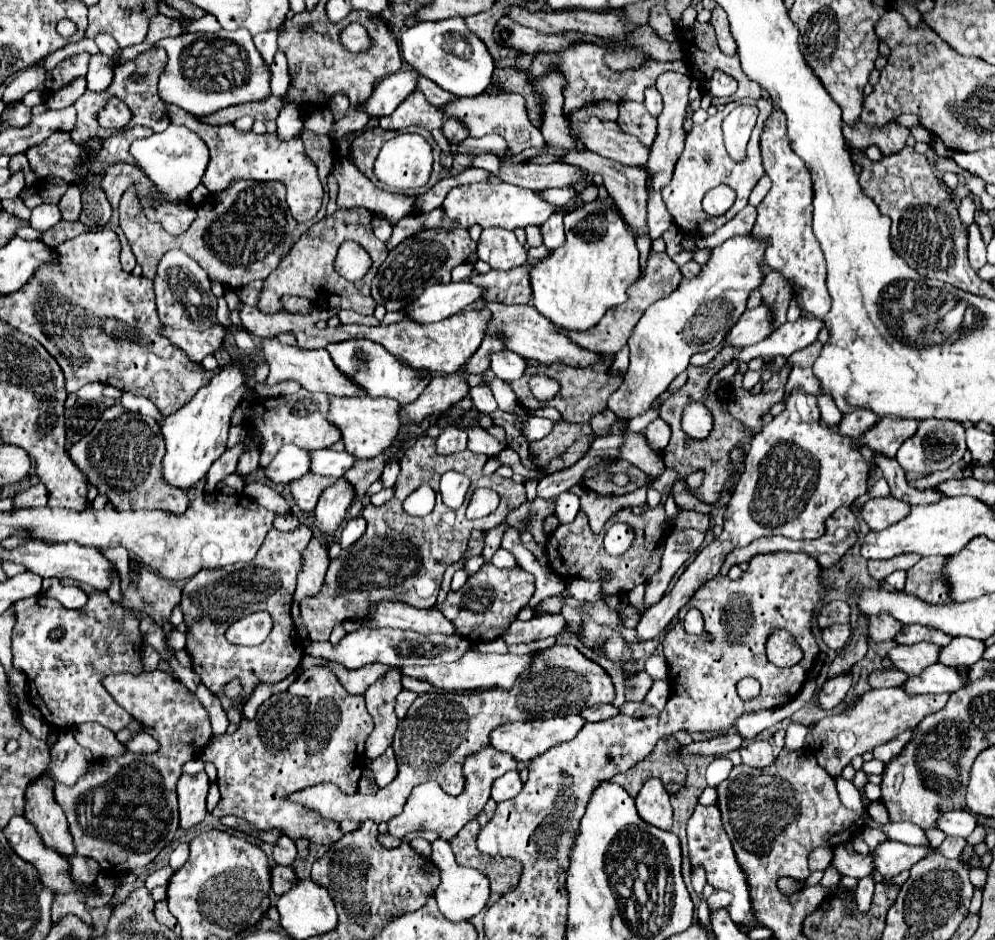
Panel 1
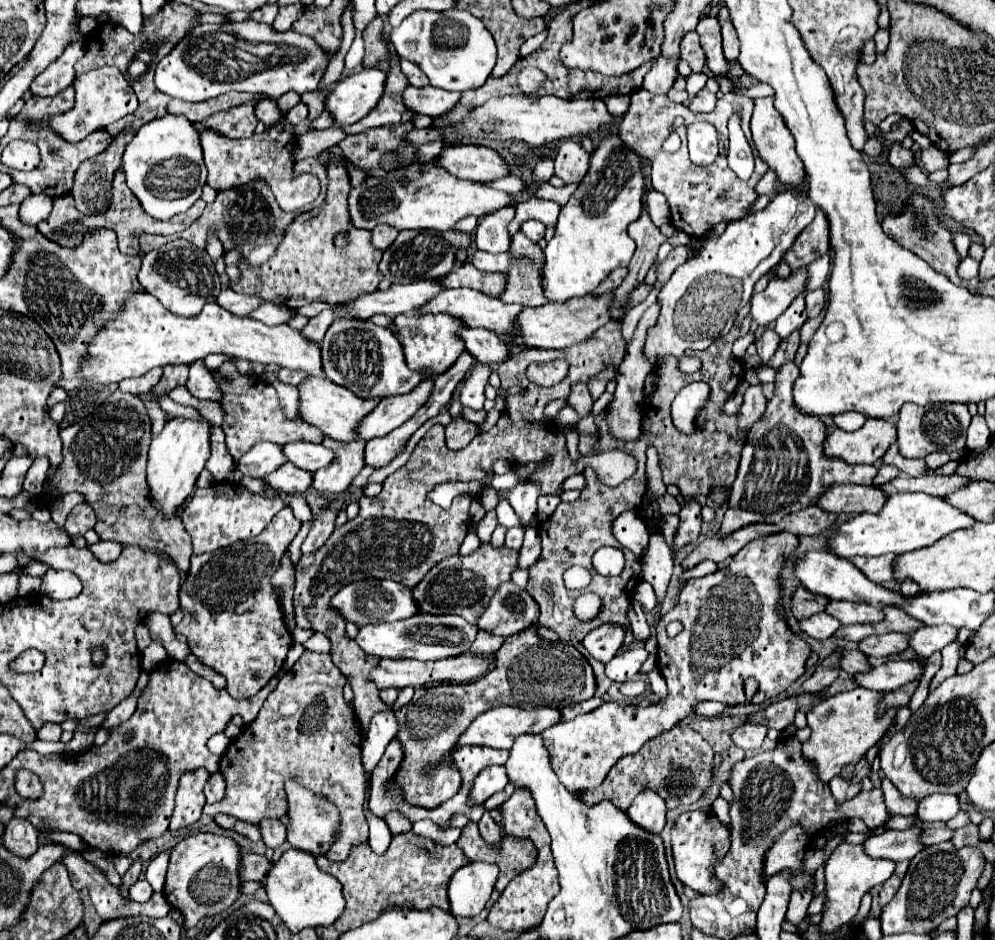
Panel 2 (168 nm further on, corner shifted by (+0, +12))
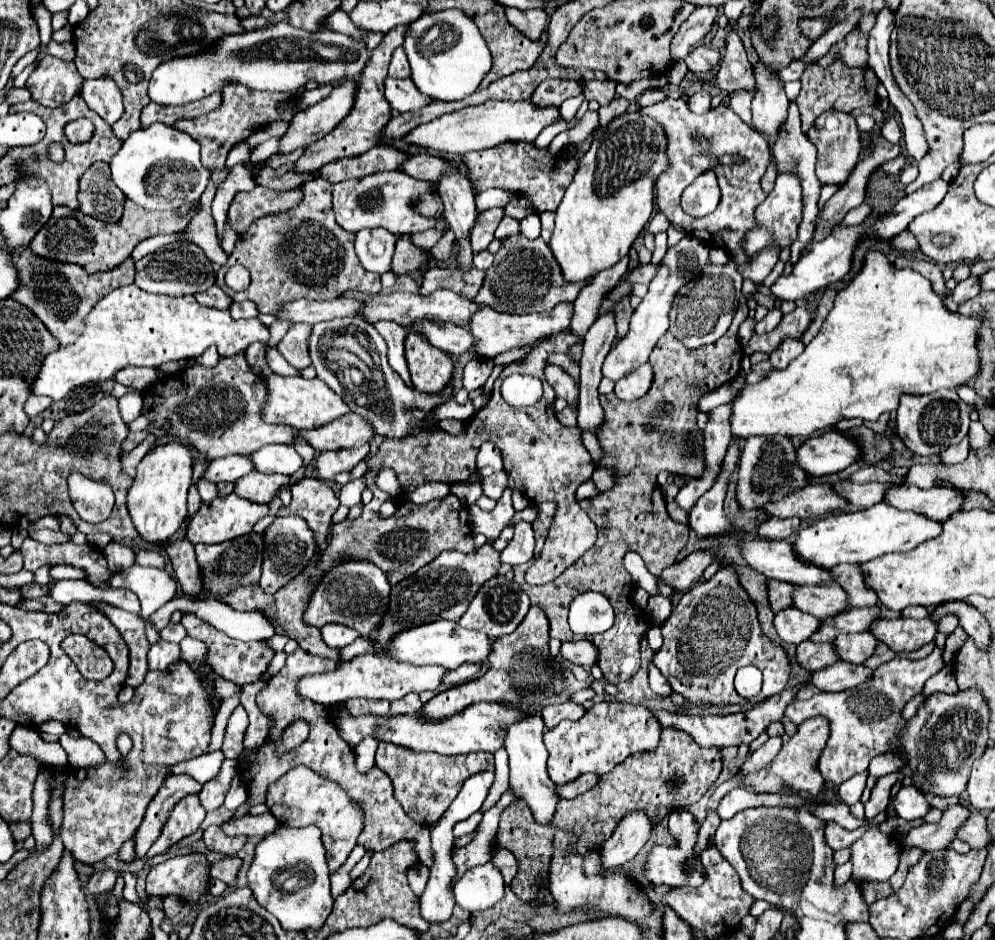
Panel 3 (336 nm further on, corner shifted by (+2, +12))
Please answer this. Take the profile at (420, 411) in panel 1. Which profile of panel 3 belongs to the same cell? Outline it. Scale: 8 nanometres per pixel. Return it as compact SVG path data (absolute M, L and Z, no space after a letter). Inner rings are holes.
M345 414L343 418L333 420L331 424L325 424L315 430L307 432L297 432L305 436L305 440L315 448L315 450L341 450L341 448L355 448L367 444L375 430L359 418L359 414Z

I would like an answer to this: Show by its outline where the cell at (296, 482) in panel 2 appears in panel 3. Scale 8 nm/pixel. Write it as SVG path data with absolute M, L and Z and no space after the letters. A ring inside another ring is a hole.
M251 472L247 474L247 478L239 478L239 482L235 482L235 494L239 494L241 498L253 500L253 502L271 502L275 496L279 496L279 492L289 486L289 476L279 476L279 474L259 474L259 472Z

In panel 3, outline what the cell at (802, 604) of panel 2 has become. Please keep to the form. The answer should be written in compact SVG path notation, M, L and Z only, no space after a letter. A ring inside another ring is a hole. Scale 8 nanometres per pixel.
M769 580L769 600L771 600L773 612L785 610L787 606L793 606L793 602L791 602L791 592L793 590L795 590L795 586L789 584L789 582Z

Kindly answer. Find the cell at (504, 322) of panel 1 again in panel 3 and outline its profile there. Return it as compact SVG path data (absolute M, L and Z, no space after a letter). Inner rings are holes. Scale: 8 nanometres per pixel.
M357 290L353 292L345 292L345 296L355 296L359 300L365 300L367 302L367 308L363 312L363 318L367 322L377 322L377 320L393 320L401 326L409 326L411 322L415 320L421 320L421 318L427 318L427 320L433 320L433 322L451 322L451 324L457 324L457 326L469 326L471 322L471 314L475 314L475 310L481 310L483 306L475 304L471 298L463 298L461 294L455 294L453 290L437 290L433 294L407 294L407 292L381 292L381 294L375 294L375 296L367 296L367 294L361 294Z

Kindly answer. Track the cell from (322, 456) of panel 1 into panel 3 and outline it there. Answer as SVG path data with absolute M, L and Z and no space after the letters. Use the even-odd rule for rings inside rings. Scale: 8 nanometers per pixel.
M271 444L263 446L255 454L251 454L255 470L263 474L295 474L303 468L303 458L297 454L297 450L291 444Z

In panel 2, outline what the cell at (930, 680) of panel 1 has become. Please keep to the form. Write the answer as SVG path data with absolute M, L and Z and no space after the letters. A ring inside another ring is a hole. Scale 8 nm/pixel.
M889 660L869 672L855 674L853 682L861 688L875 690L875 692L889 692L901 688L905 682L919 678L925 670L925 662L903 662L903 660Z

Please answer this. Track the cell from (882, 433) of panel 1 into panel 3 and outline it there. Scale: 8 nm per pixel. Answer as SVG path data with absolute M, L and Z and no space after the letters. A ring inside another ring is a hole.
M827 430L797 448L797 462L809 476L829 476L859 462L859 444L845 432Z

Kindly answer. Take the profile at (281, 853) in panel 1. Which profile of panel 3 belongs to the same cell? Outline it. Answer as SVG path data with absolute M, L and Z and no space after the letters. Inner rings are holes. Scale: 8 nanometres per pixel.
M265 812L265 814L259 814L259 816L243 816L243 818L237 818L237 820L231 820L231 822L225 822L221 824L223 832L229 834L229 836L239 836L239 834L245 834L245 836L255 836L255 838L267 838L267 834L273 834L277 830L277 822L275 822L275 816Z

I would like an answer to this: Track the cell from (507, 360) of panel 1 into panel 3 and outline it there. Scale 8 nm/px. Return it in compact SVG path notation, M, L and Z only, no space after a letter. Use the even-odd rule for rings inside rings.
M417 320L415 324L409 326L409 330L425 334L433 346L455 356L463 356L465 352L471 352L475 344L471 330L463 326L455 326L455 324L437 324L431 320L429 322Z

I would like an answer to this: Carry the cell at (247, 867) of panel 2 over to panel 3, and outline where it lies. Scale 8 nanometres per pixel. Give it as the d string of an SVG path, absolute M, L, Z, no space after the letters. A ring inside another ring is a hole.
M227 856L227 858L211 864L211 878L223 880L229 886L233 886L237 882L237 874L241 870L241 864L243 864L243 860L239 856Z

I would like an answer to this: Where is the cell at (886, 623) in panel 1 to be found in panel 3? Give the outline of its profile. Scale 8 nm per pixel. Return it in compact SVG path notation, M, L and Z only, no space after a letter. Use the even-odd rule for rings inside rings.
M819 584L819 586L797 586L793 592L793 602L799 610L809 612L817 618L833 618L847 610L847 594L837 584Z

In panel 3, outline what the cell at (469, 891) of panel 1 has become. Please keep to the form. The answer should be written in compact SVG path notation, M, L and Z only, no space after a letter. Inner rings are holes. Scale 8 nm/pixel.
M487 862L483 866L467 870L465 876L453 886L453 896L457 906L473 914L479 910L487 910L495 902L499 902L503 898L503 890L505 882L501 872L491 866L491 862Z

